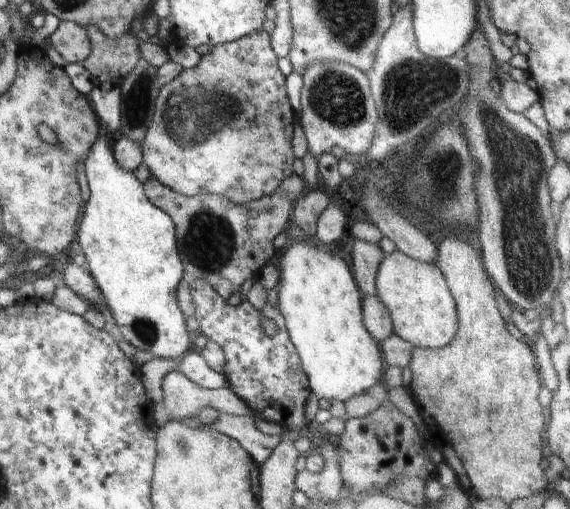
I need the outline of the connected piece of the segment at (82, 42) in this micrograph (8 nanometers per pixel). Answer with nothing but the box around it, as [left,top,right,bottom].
[48,21,90,63]

